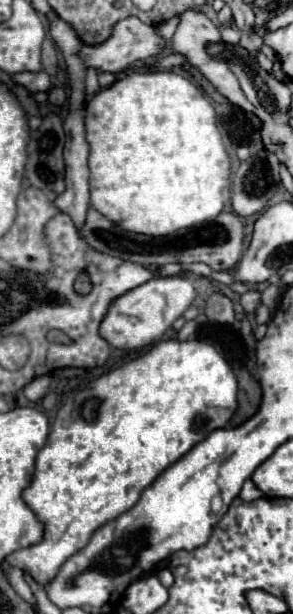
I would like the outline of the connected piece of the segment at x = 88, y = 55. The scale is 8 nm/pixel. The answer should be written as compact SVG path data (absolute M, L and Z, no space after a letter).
M127 17L127 19L121 19L113 25L113 33L107 41L103 41L99 45L91 45L91 47L81 47L79 57L85 65L85 69L93 67L99 73L103 73L103 71L117 73L117 71L125 71L135 61L145 61L145 59L157 55L163 45L165 45L165 41L155 33L155 27L143 23L137 17Z

